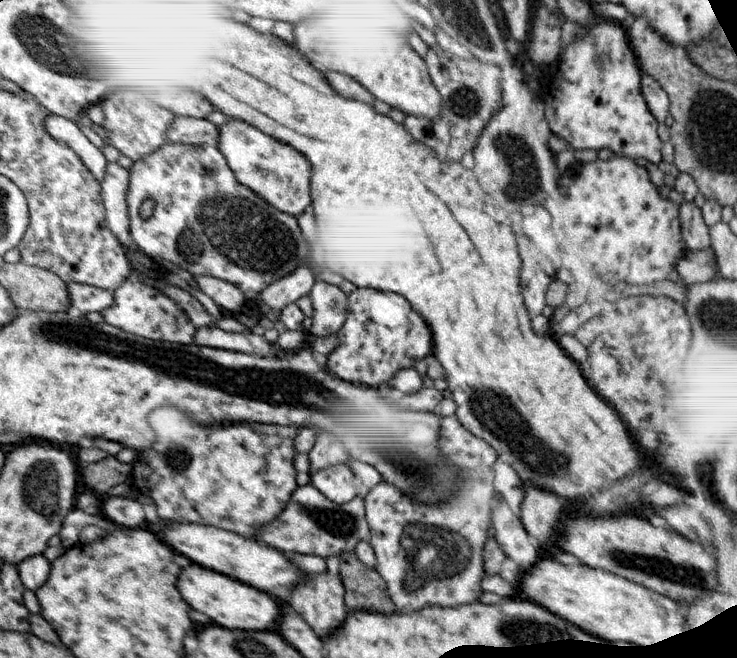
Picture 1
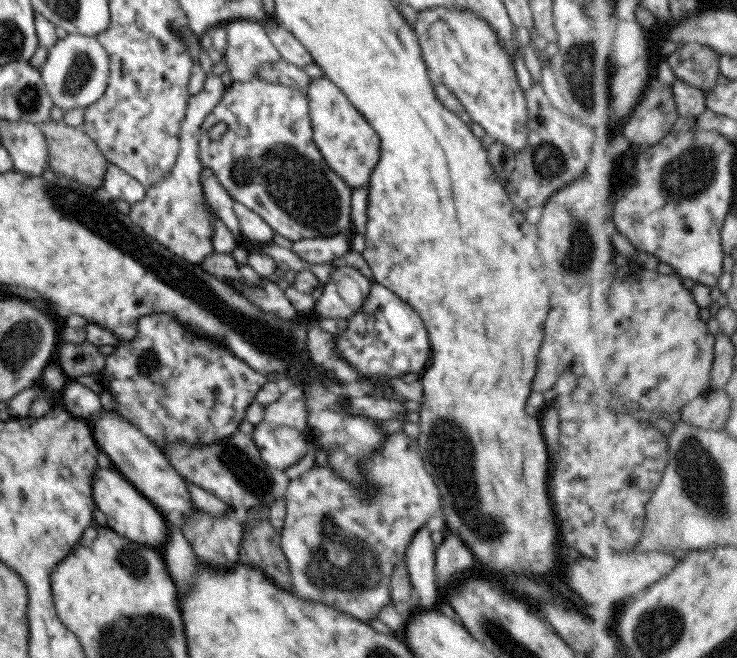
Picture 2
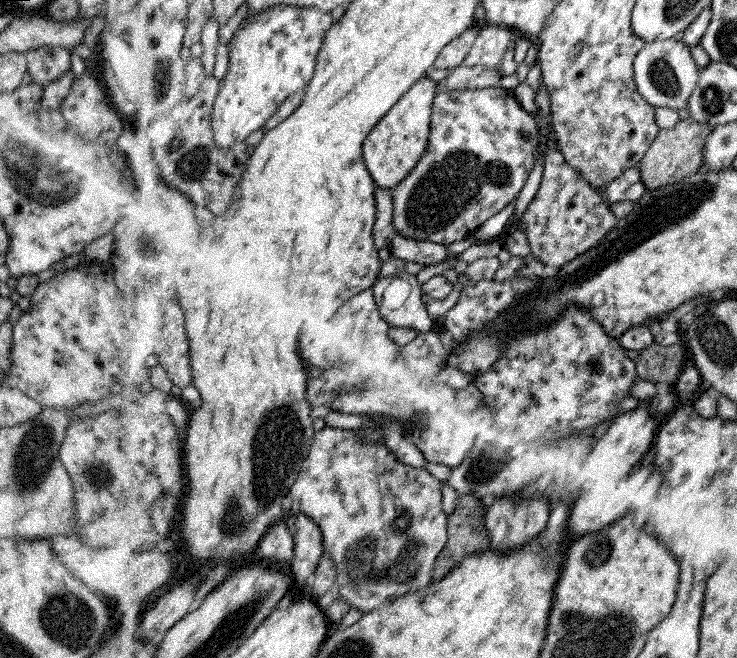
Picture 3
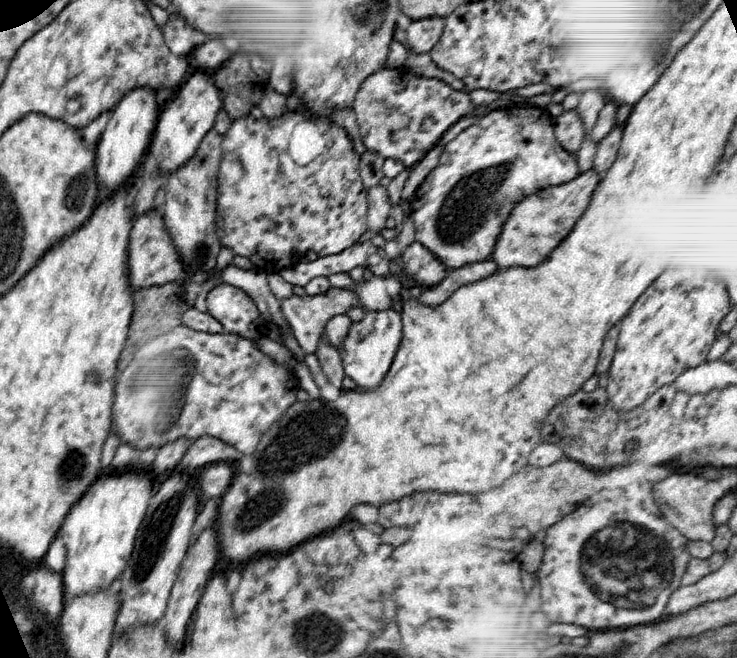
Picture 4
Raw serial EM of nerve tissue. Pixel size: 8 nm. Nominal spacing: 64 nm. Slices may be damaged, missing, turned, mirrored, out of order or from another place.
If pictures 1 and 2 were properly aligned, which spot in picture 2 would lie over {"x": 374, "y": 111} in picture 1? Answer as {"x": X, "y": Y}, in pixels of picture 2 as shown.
{"x": 458, "y": 131}

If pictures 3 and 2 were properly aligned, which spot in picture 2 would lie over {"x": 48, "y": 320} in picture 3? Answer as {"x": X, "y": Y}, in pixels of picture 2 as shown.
{"x": 681, "y": 324}

